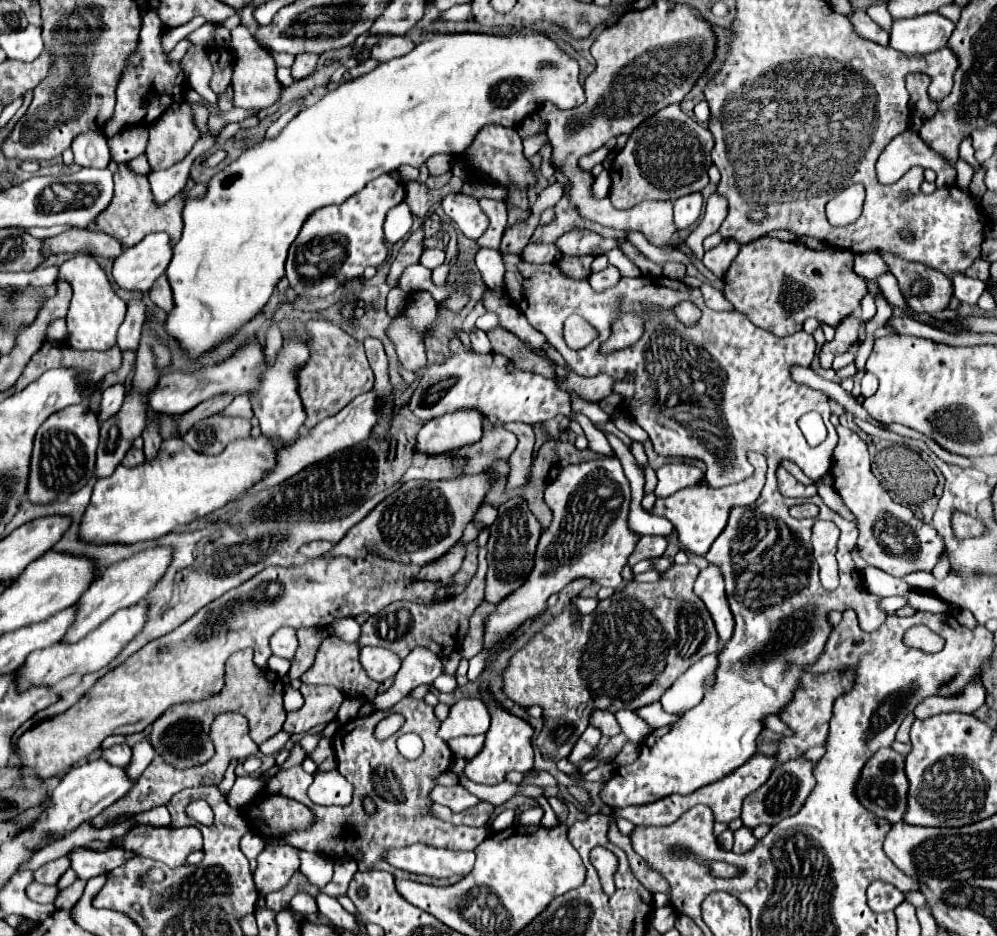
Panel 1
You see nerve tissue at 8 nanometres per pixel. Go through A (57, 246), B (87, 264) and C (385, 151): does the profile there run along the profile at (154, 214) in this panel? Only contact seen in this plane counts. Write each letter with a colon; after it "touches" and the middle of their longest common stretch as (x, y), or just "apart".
A: touches (112, 236)
B: apart
C: touches (182, 223)

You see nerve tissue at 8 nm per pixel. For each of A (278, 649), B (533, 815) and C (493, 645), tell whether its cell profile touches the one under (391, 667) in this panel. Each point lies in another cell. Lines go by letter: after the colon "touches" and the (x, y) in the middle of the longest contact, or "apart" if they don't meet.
A: apart
B: apart
C: apart

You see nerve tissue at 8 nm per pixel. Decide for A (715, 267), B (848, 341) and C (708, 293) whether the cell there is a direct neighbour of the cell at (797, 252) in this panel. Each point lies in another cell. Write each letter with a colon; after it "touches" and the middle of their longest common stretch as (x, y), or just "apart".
A: touches (731, 261)
B: touches (843, 318)
C: touches (728, 300)

